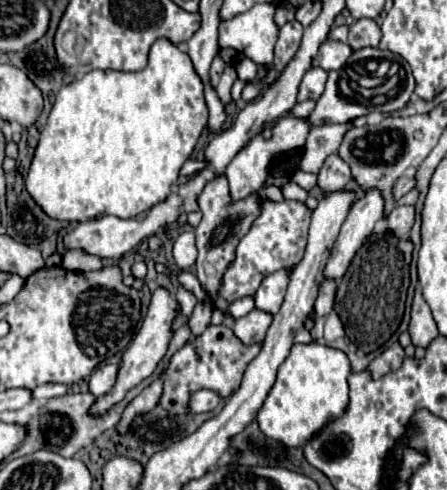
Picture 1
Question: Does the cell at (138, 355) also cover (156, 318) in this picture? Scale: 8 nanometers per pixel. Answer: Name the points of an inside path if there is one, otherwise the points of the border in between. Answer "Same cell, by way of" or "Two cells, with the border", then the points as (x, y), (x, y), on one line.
Same cell, by way of (138, 354)

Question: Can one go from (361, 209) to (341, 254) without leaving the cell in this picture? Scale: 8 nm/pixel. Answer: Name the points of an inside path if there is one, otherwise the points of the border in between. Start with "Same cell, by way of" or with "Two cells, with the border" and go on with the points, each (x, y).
Same cell, by way of (356, 232)

